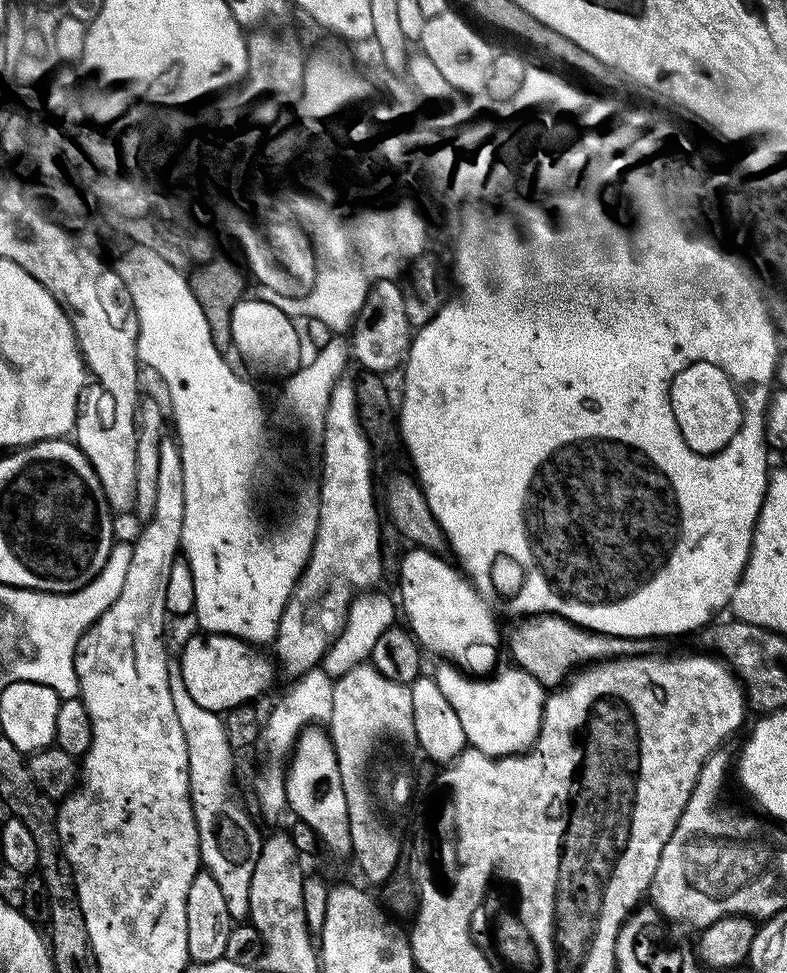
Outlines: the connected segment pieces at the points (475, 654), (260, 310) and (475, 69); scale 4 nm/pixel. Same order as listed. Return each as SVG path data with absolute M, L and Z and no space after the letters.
M418 547L408 551L412 552L406 553L400 564L399 603L403 615L404 612L408 615L407 627L421 649L437 652L440 658L459 666L465 673L491 673L497 667L500 628L483 594L458 569L451 568L443 555Z
M245 298L239 300L234 306L230 326L232 337L239 359L245 360L252 368L260 372L269 372L272 376L287 378L302 367L300 360L300 340L302 344L302 332L296 329L297 321L288 316L271 299L251 300Z
M456 10L426 20L418 48L438 66L439 73L447 82L468 98L474 97L475 92L483 93L487 89L488 79L492 73L494 51L492 52L491 46L456 13Z

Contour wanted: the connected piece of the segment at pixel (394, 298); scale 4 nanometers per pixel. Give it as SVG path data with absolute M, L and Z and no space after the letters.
M379 280L371 292L368 293L368 303L364 311L360 313L355 321L352 336L350 335L350 352L356 360L361 364L361 369L375 372L377 374L389 374L403 365L407 355L408 348L412 345L414 329L408 323L406 318L406 302L404 301L404 288L399 285L396 280Z

